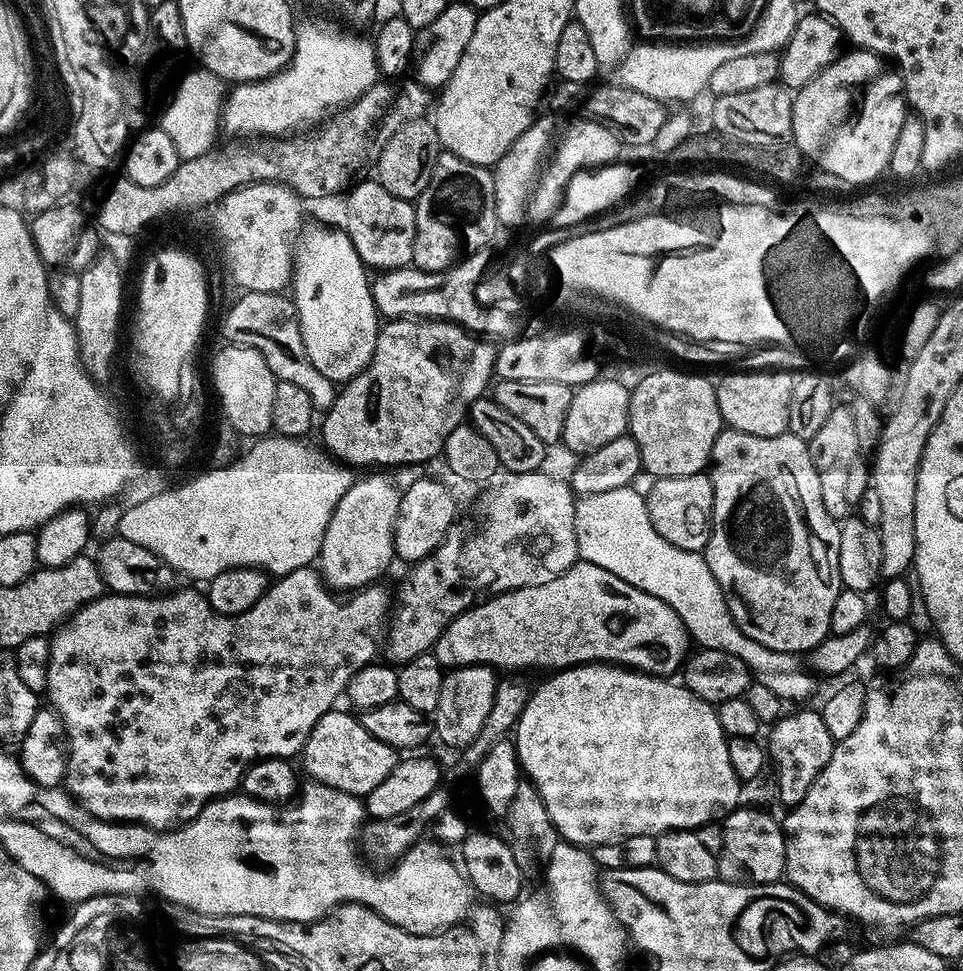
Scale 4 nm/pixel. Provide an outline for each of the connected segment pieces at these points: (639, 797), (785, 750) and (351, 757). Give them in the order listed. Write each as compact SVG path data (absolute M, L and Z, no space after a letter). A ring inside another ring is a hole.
M607 662L575 664L573 668L553 671L549 676L552 677L542 681L537 688L535 686L534 691L529 695L528 704L522 710L520 720L516 724L514 743L520 759L520 767L540 793L561 841L585 850L596 850L603 845L623 842L626 838L638 834L656 836L666 832L677 832L679 828L698 830L703 824L710 824L727 816L741 803L742 782L736 777L734 766L731 765L729 737L725 736L718 722L715 707L698 698L683 683L672 678L650 676L646 672L636 671L635 668L625 668Z
M800 710L780 717L766 739L766 750L771 763L778 770L780 798L788 808L796 807L804 801L817 774L826 766L835 748L835 741L826 728L825 720L818 710Z
M333 710L318 718L310 738L304 744L303 760L315 781L351 796L366 798L370 790L374 790L374 786L378 786L378 782L382 782L386 774L394 770L398 752L386 742L374 738L374 734L370 734L370 730L366 730L355 715Z

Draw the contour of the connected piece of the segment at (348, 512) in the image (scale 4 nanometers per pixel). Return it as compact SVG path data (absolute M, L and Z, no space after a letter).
M376 470L373 476L364 476L357 479L338 502L332 512L332 518L322 538L320 555L318 557L318 571L324 577L327 587L336 594L351 594L368 587L369 584L379 581L380 575L387 570L396 560L394 550L394 528L398 522L400 509L401 485L396 485L388 476L383 476L383 471Z

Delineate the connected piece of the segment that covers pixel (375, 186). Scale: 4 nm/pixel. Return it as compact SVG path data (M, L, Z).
M375 178L363 180L351 185L347 193L348 205L344 208L343 227L354 242L354 250L358 250L364 265L372 270L409 267L412 264L416 233L413 201L394 198L394 194L390 194L390 190L386 190L386 186L382 186Z

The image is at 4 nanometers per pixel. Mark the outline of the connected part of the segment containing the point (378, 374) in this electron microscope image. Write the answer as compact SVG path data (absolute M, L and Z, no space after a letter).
M405 318L403 320L388 320L380 329L378 342L374 346L374 358L370 358L366 370L359 372L357 376L352 377L351 380L347 381L347 383L339 389L336 394L336 401L323 413L323 447L327 449L337 461L343 462L348 466L357 466L356 464L376 464L372 466L384 466L380 464L424 464L427 460L434 459L435 456L437 459L437 457L443 453L446 438L450 438L450 434L457 426L465 423L473 402L481 399L481 397L487 393L484 391L487 390L488 383L490 383L489 388L493 383L498 348L496 344L487 344L484 340L487 339L469 332L464 325L457 324L455 320L449 320L447 318Z

